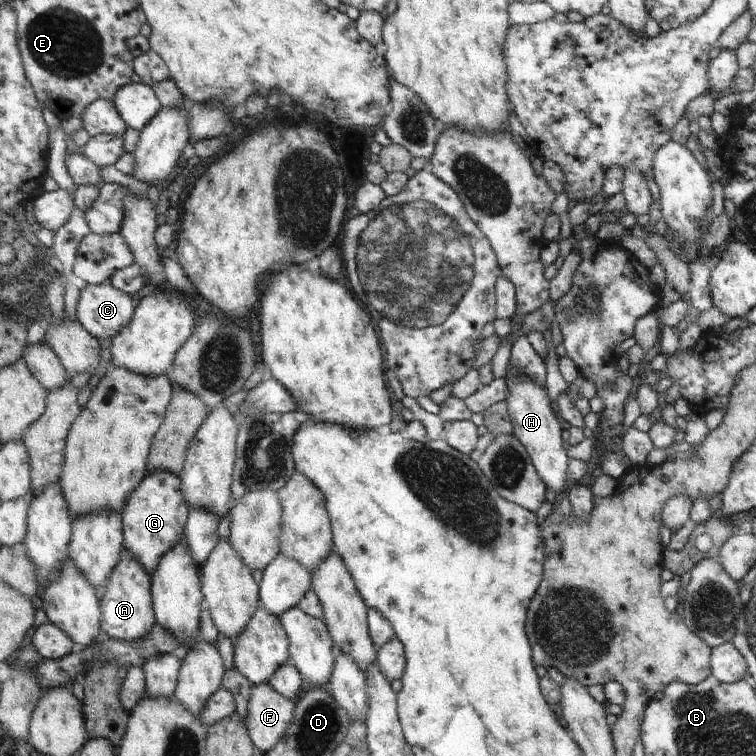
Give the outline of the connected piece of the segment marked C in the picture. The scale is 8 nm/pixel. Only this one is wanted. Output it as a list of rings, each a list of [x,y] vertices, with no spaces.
[[[111,284],[87,285],[76,304],[77,320],[93,337],[113,339],[133,322],[137,302]]]

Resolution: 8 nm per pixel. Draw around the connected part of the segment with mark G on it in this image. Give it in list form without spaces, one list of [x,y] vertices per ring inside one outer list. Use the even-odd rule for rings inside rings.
[[[148,470],[135,494],[129,498],[121,516],[124,528],[124,548],[153,576],[161,558],[184,540],[188,525],[189,505],[181,492],[181,480],[168,470]]]

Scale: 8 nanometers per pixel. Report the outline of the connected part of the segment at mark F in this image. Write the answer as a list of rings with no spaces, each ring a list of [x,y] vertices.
[[[270,684],[253,686],[249,716],[245,718],[256,749],[270,753],[295,722],[296,702],[281,696]]]

